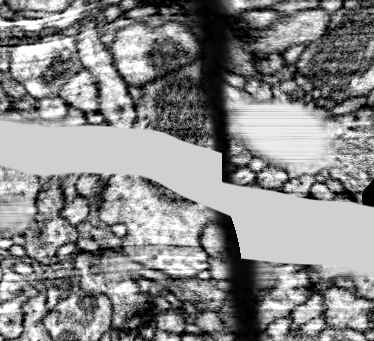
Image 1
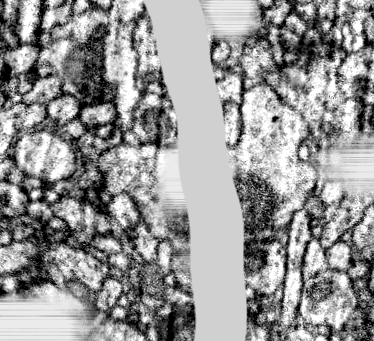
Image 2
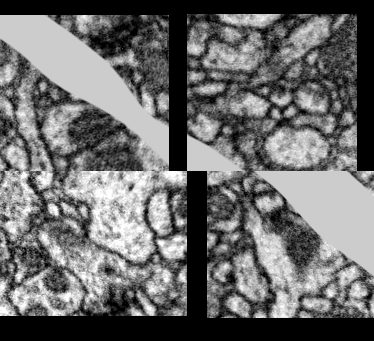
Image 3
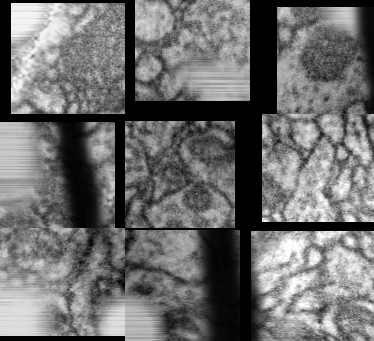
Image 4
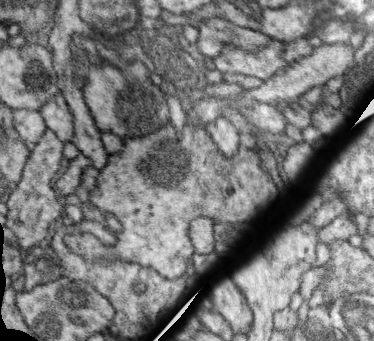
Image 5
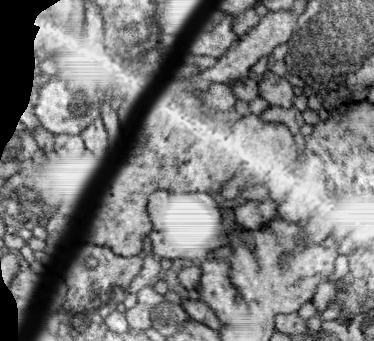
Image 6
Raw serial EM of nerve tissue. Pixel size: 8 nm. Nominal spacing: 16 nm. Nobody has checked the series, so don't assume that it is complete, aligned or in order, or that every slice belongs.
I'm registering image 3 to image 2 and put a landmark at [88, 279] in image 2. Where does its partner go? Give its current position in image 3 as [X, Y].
[220, 47]

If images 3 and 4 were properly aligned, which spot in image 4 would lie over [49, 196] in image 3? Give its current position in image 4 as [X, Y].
[346, 208]

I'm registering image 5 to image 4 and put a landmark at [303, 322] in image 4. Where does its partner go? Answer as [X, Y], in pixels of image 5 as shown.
[318, 316]

